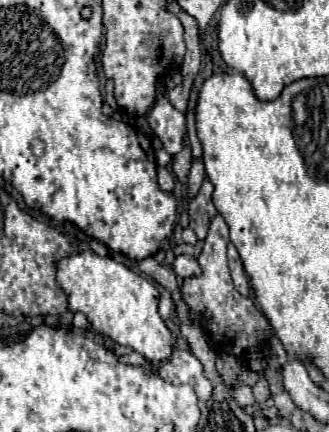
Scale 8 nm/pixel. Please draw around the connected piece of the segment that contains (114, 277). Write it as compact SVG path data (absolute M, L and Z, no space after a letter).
M82 251L56 263L56 285L66 293L68 309L72 313L84 313L98 333L112 337L120 345L132 347L148 361L166 361L172 355L172 335L158 315L160 295L150 279L130 271L122 263L116 263L112 257L100 257L94 251Z

